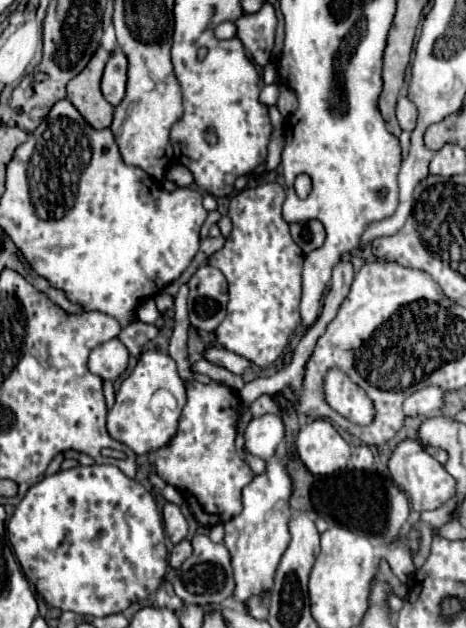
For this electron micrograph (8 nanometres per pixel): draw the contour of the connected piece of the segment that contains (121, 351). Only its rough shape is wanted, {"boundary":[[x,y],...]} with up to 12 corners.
{"boundary":[[119,339],[97,345],[89,371],[115,381],[127,369],[127,349]]}

